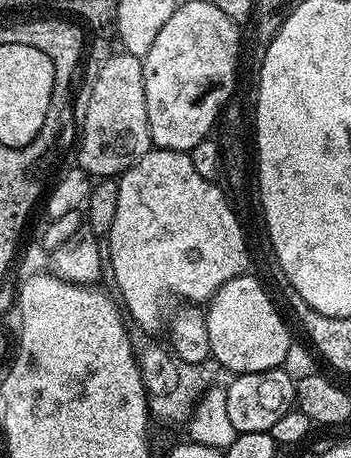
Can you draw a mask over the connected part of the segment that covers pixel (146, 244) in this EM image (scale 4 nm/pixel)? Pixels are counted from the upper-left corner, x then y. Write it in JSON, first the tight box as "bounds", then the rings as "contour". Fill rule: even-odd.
{"bounds":[108,148,250,328],"contour":[[[151,148],[131,169],[121,174],[117,182],[116,219],[108,234],[110,265],[114,268],[117,292],[120,297],[122,292],[121,300],[129,316],[134,316],[144,328],[161,327],[162,292],[183,297],[186,301],[206,303],[226,283],[249,270],[246,269],[250,265],[250,249],[246,246],[248,233],[243,229],[231,198],[225,192],[222,194],[215,182],[204,179],[204,175],[192,167],[189,153]]]}

